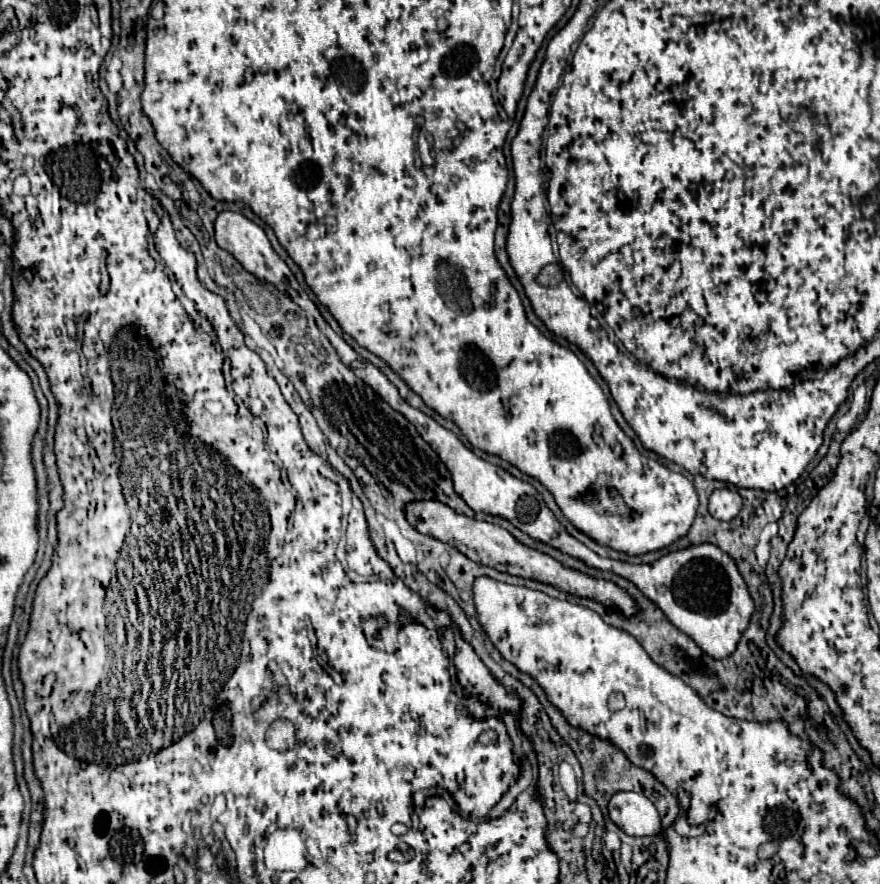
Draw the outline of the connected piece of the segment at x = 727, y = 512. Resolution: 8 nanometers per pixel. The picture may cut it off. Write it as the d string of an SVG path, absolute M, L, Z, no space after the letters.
M729 488L715 490L709 498L709 514L717 520L733 520L743 506L743 498Z

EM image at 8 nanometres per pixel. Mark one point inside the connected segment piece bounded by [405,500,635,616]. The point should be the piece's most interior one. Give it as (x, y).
(482, 542)

